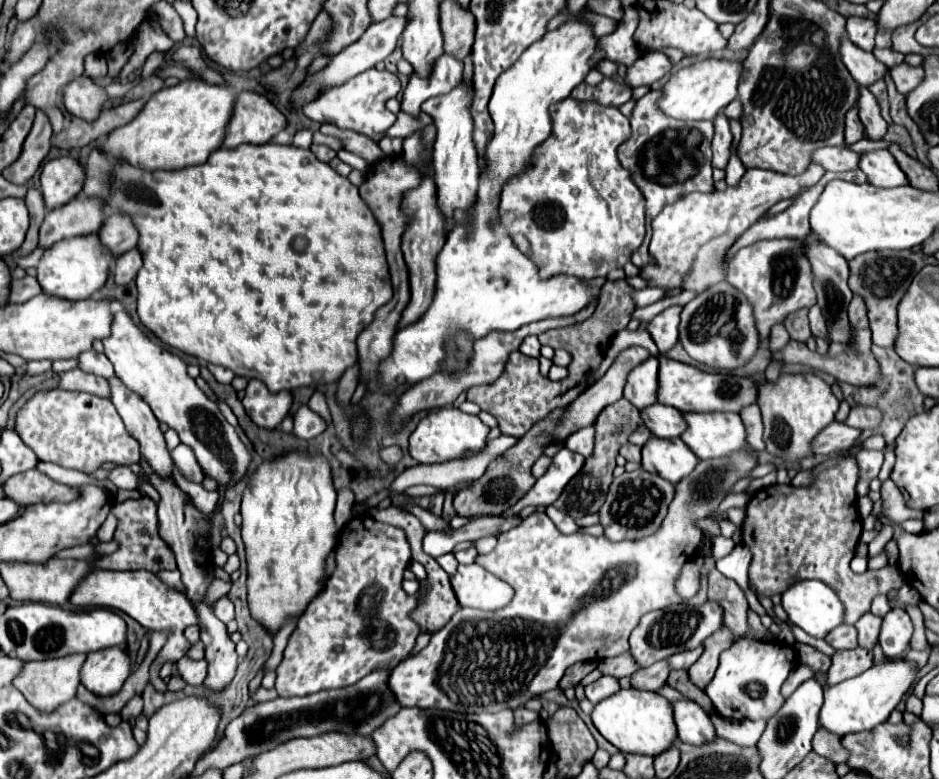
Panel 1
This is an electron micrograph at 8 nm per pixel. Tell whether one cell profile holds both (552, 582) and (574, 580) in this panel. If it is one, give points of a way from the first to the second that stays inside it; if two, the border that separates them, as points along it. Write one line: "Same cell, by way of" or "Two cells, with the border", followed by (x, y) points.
Same cell, by way of (563, 582)

